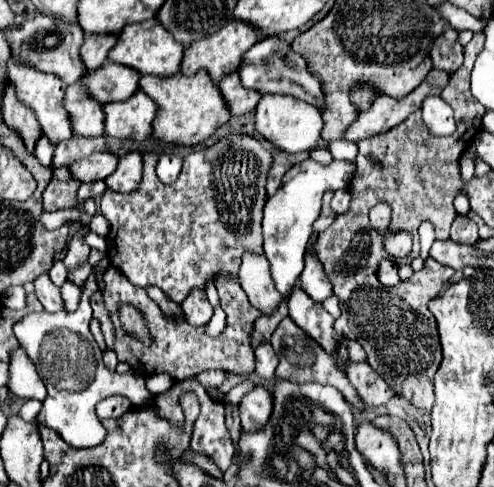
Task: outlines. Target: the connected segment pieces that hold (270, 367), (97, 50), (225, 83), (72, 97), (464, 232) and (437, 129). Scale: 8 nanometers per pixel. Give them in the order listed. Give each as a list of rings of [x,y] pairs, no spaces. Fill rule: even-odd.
[[[261,344],[261,346],[257,346],[257,350],[255,350],[255,358],[257,358],[255,372],[257,372],[261,378],[271,380],[273,374],[275,374],[275,368],[277,368],[277,364],[279,364],[277,354],[273,352],[271,344]]]
[[[117,34],[87,36],[85,44],[81,46],[81,58],[87,70],[97,70],[107,60],[107,54],[113,48],[113,44],[117,44]]]
[[[237,72],[225,76],[225,78],[219,82],[219,88],[221,88],[223,98],[225,98],[227,104],[229,104],[231,114],[235,114],[235,116],[241,116],[241,114],[247,114],[247,112],[255,110],[257,102],[261,100],[261,94],[259,94],[259,92],[253,92],[253,90],[245,88],[245,86],[241,84]]]
[[[75,82],[67,88],[65,110],[71,116],[73,134],[103,136],[105,134],[105,118],[103,118],[101,108],[103,108],[103,104],[99,100],[89,98],[89,94],[85,92],[85,84]]]
[[[457,216],[451,226],[451,240],[461,244],[473,244],[477,242],[477,224],[469,216]]]
[[[429,96],[423,106],[423,122],[429,128],[433,136],[445,136],[455,130],[455,118],[453,110],[439,98],[439,96]]]

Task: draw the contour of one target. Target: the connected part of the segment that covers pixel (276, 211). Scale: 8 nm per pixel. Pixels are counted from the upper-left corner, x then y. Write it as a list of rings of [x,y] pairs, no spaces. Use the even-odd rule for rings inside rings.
[[[303,160],[283,176],[281,188],[277,188],[277,192],[267,198],[263,216],[265,258],[269,260],[275,288],[283,296],[287,296],[289,290],[295,286],[295,282],[299,280],[303,268],[303,254],[313,234],[313,222],[319,218],[323,192],[347,188],[355,176],[355,170],[357,170],[355,162],[349,160],[333,160],[329,166],[321,166],[313,160]]]

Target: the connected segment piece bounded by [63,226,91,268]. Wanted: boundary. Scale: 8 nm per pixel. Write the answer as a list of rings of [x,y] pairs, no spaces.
[[[81,226],[81,230],[69,240],[69,248],[67,248],[67,256],[63,258],[67,268],[75,268],[79,262],[87,260],[89,256],[89,246],[85,244],[85,234],[89,234],[89,226]]]

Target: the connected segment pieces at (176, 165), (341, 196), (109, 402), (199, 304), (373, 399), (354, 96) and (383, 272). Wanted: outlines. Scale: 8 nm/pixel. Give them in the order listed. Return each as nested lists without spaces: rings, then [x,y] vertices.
[[[163,154],[159,158],[159,164],[157,164],[157,176],[161,178],[163,184],[173,184],[181,172],[181,164],[183,164],[183,158],[177,156],[177,154]]]
[[[341,190],[341,192],[335,192],[333,200],[331,200],[331,208],[335,214],[339,214],[341,210],[345,212],[349,208],[349,192],[347,190]]]
[[[111,396],[111,398],[105,398],[97,404],[97,416],[99,418],[111,418],[111,416],[121,416],[123,412],[127,412],[133,404],[123,398],[123,396]]]
[[[191,290],[191,294],[181,302],[181,308],[185,314],[185,322],[191,326],[203,326],[213,316],[213,308],[207,302],[205,290]]]
[[[347,362],[347,372],[345,376],[351,380],[351,384],[357,388],[359,396],[369,404],[369,406],[383,406],[387,404],[393,396],[397,396],[397,392],[393,392],[393,388],[381,380],[381,376],[377,376],[377,372],[373,372],[373,368],[367,362]]]
[[[357,82],[357,84],[351,84],[351,90],[349,90],[349,98],[353,100],[353,106],[361,112],[369,110],[371,104],[373,104],[373,98],[381,96],[379,88],[373,86],[373,84],[365,84],[365,82]]]
[[[381,260],[377,276],[379,276],[379,280],[381,280],[385,286],[395,286],[395,284],[399,282],[399,268],[397,268],[397,264],[391,262],[391,260]]]

